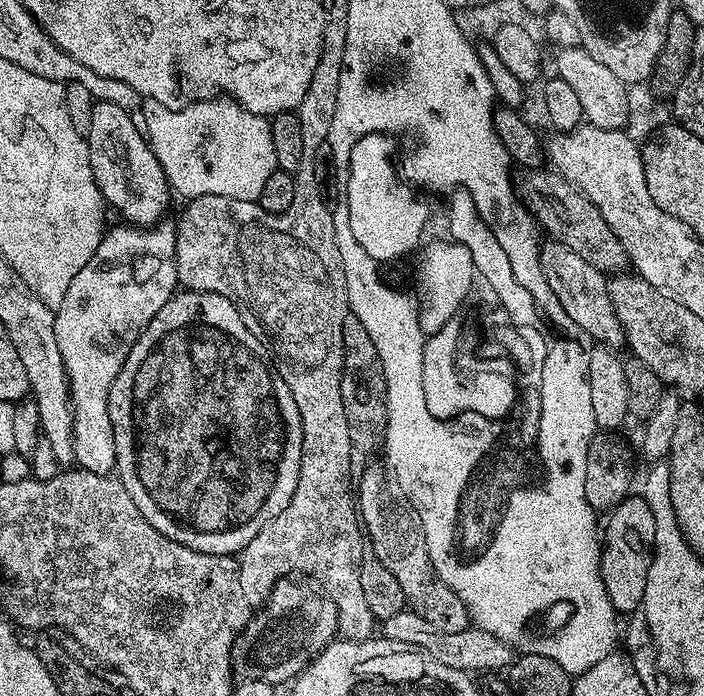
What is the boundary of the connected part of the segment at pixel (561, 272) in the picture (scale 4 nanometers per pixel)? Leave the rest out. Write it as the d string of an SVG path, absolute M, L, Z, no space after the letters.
M555 242L545 243L539 254L540 269L546 282L562 302L566 314L570 314L570 318L588 335L589 341L613 350L623 349L626 341L622 322L618 322L614 302L608 293L609 277L590 266L590 262L586 262L579 254L574 254L566 246Z

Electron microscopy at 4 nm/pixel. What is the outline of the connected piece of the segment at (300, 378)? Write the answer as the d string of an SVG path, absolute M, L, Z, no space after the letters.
M294 190L294 200L296 208L292 212L286 210L282 214L270 214L262 210L262 206L255 200L235 200L234 198L222 198L221 196L199 196L185 203L184 213L180 220L175 221L176 226L176 279L189 292L209 292L210 294L222 294L238 310L242 322L246 322L246 330L258 338L267 348L272 356L272 365L276 372L290 386L290 394L294 394L294 403L298 406L298 414L302 418L302 462L300 463L300 477L298 486L294 486L294 498L238 554L240 565L240 581L242 582L242 595L246 597L246 602L252 609L263 606L268 595L272 592L272 587L281 578L291 577L299 574L301 577L313 576L317 580L315 583L322 589L324 595L329 596L338 610L340 626L339 635L346 640L370 640L373 639L374 621L370 614L370 606L366 606L366 598L362 591L362 538L365 533L358 515L358 500L354 495L354 477L350 470L350 426L346 426L346 410L342 406L342 390L340 389L340 379L342 378L342 366L344 365L344 351L342 350L342 322L350 315L348 307L348 283L344 281L344 267L340 265L340 255L338 245L335 242L334 222L332 221L332 208L326 204L325 193L316 196L316 192L298 192Z

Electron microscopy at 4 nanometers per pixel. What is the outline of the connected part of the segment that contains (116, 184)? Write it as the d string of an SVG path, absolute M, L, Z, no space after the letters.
M114 102L93 103L88 139L90 170L94 170L94 182L98 182L98 190L109 209L117 208L129 225L155 226L165 219L170 197L168 179L141 125L132 119L133 113L114 106Z

